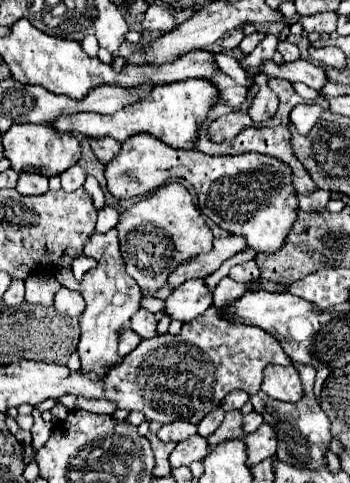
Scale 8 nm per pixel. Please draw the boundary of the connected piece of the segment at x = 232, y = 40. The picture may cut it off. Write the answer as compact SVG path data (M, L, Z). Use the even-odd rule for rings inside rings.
M242 29L235 30L231 32L227 37L222 41L222 47L224 51L231 51L234 47L238 46L241 40L244 37Z

